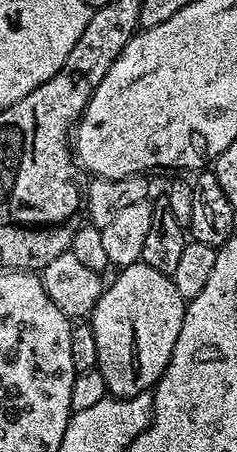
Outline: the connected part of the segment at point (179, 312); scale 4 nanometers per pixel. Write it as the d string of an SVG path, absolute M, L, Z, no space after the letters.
M141 261L121 268L114 280L109 280L102 296L91 309L88 322L96 337L98 354L97 370L104 377L107 392L116 399L131 399L145 395L157 384L172 357L176 337L180 337L180 325L184 321L187 300L180 297L173 278L164 273L156 273L152 265Z

